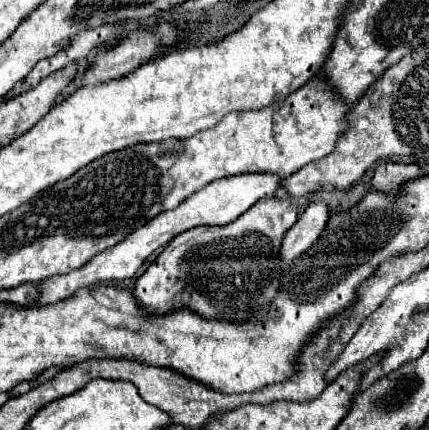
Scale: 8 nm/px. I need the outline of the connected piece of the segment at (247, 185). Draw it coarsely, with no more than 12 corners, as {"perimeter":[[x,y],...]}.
{"perimeter":[[282,177],[216,179],[66,275],[38,281],[26,307],[122,281],[176,235],[228,225],[274,197]]}

